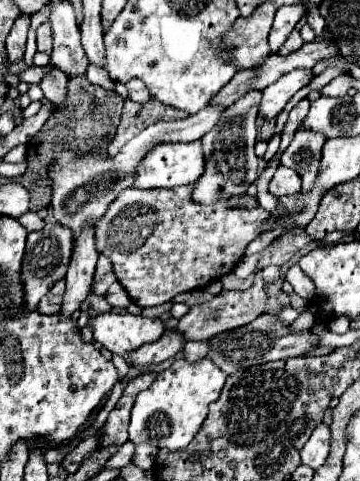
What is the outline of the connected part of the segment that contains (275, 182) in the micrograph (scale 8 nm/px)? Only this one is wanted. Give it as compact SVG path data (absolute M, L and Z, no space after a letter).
M279 165L271 179L271 185L269 185L271 195L275 195L275 197L291 195L291 193L297 193L299 189L301 189L301 177L297 175L297 171Z

